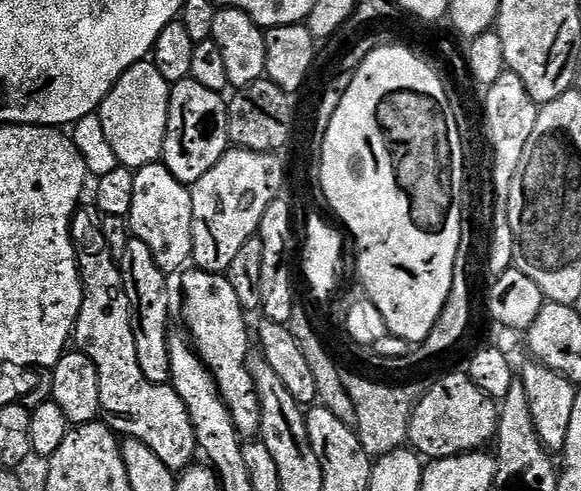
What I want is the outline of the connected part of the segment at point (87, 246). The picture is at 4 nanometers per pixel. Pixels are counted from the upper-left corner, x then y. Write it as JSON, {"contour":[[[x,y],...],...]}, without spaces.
{"contour":[[[77,221],[74,230],[80,277],[84,280],[84,299],[80,318],[76,321],[74,342],[80,345],[77,347],[98,372],[103,417],[117,435],[136,438],[146,444],[146,448],[150,448],[150,452],[154,452],[166,468],[181,472],[198,454],[196,433],[186,412],[186,404],[182,404],[178,392],[171,385],[156,386],[142,376],[142,368],[138,365],[138,344],[134,344],[132,305],[124,291],[124,277],[120,274],[117,259],[108,249],[103,229],[92,230],[90,223]]]}

